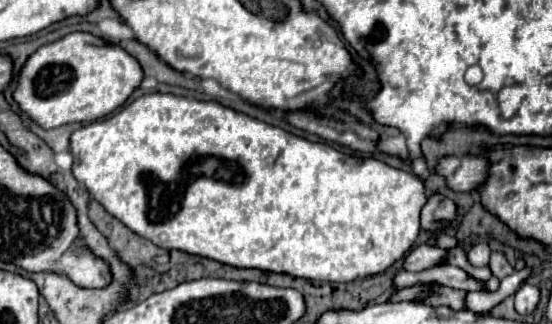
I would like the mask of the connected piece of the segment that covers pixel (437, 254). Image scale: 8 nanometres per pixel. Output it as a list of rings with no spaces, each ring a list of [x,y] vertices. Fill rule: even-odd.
[[[416,246],[410,250],[410,254],[406,256],[404,260],[404,270],[410,270],[410,272],[422,272],[422,270],[428,270],[432,266],[438,266],[442,264],[442,260],[446,258],[448,250],[444,248],[438,248],[438,246]]]

